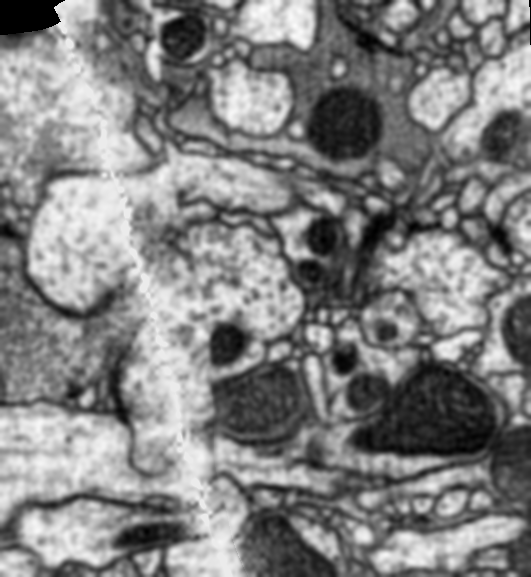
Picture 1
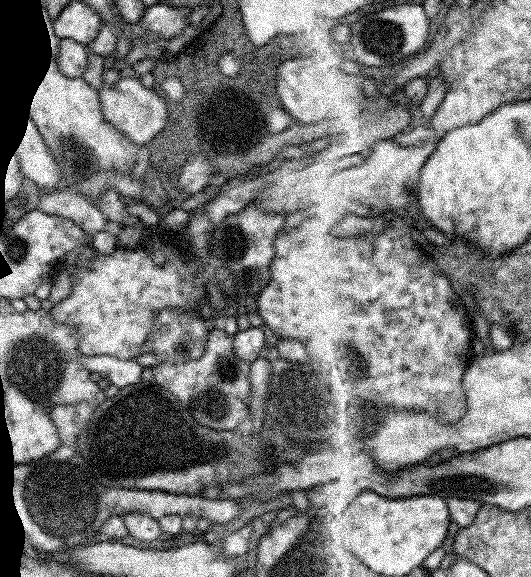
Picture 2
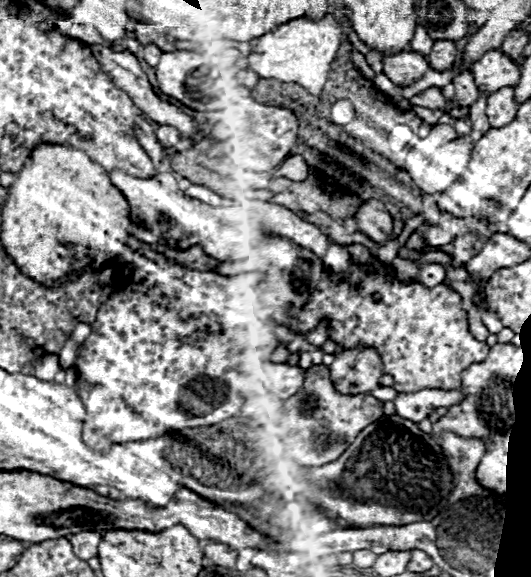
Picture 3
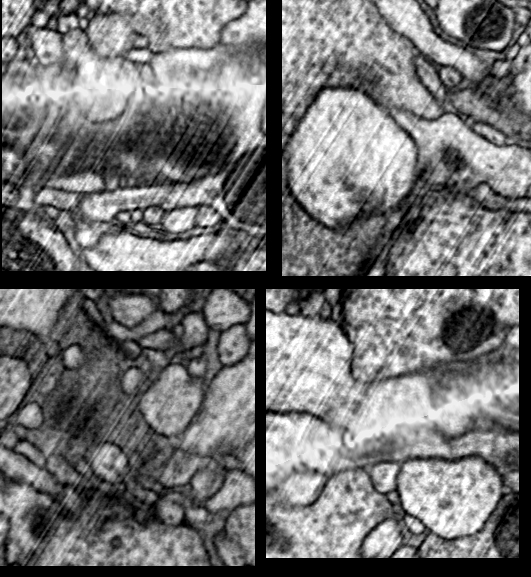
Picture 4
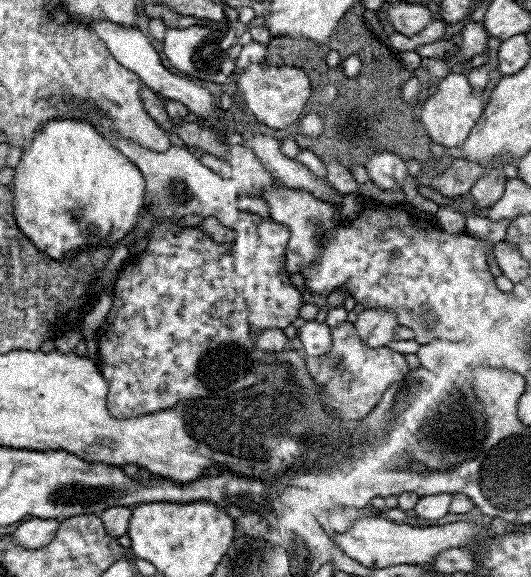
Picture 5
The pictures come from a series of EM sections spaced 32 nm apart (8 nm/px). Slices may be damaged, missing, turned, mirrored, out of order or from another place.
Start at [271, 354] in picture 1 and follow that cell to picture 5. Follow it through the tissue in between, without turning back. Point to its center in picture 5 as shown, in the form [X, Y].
[273, 340]

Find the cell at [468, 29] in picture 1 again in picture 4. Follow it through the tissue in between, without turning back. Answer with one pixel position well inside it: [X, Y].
[196, 330]

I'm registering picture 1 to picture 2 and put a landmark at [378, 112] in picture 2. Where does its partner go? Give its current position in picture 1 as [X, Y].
[196, 109]

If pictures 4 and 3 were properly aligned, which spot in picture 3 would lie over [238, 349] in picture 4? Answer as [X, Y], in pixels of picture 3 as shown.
[506, 111]

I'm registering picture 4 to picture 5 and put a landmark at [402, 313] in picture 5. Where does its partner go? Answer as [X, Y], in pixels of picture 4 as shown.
[134, 20]

